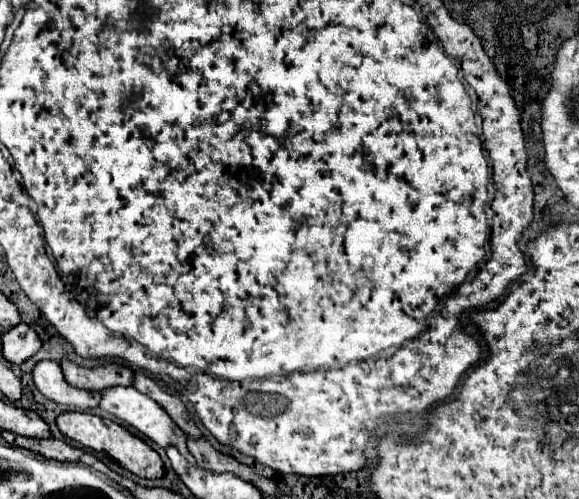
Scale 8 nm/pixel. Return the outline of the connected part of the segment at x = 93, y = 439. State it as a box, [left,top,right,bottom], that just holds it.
[56,413,164,479]

